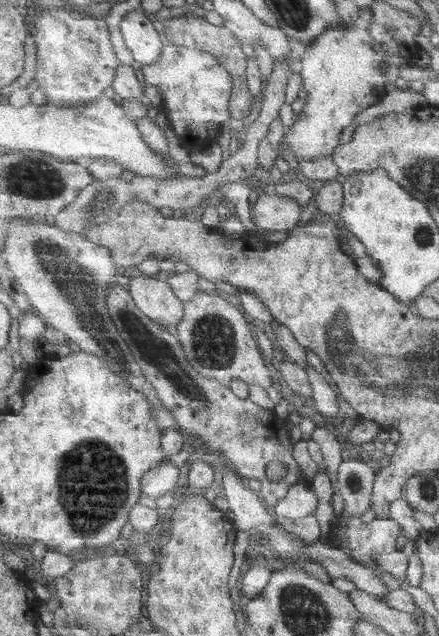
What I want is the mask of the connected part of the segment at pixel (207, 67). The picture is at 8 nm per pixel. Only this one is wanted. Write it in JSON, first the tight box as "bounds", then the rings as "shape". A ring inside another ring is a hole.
{"bounds":[140,42,235,138],"shape":[[[166,42],[163,54],[154,65],[144,65],[140,74],[146,85],[152,85],[158,89],[158,103],[162,113],[166,115],[170,125],[179,138],[215,138],[230,120],[230,101],[235,86],[230,71],[220,62],[219,58],[209,52],[193,49],[187,46],[178,46]]]}

